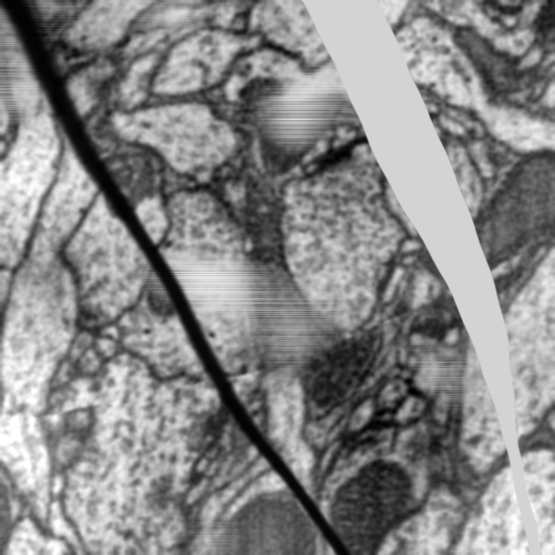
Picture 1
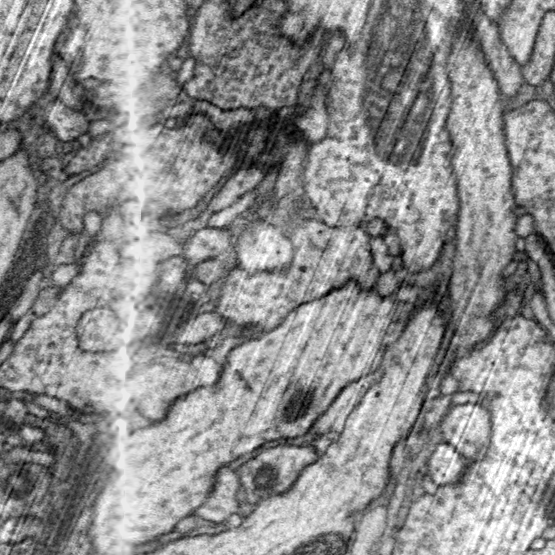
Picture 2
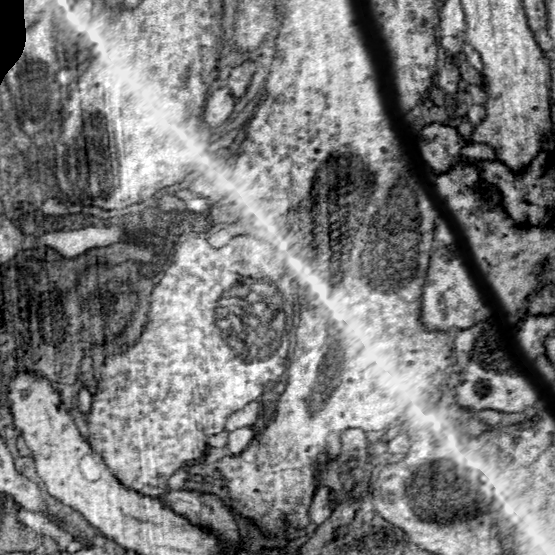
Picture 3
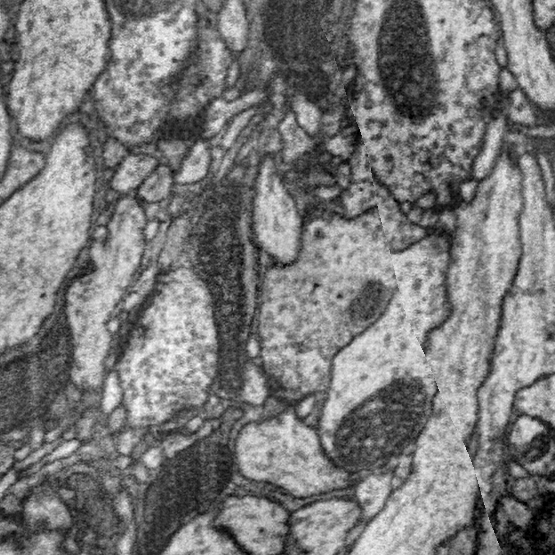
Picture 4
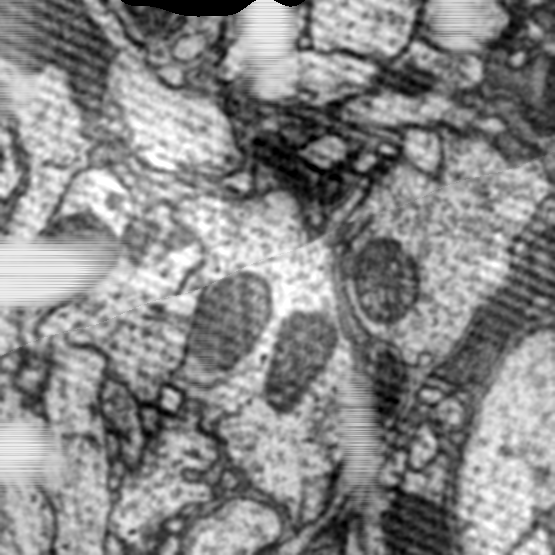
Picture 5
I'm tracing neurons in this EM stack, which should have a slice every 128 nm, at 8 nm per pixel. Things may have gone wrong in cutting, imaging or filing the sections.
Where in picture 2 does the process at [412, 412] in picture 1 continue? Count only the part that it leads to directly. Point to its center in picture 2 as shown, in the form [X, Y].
[68, 125]

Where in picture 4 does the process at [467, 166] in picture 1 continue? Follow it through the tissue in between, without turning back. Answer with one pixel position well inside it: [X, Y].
[90, 302]

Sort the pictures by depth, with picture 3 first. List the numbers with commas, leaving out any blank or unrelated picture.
3, 5, 1, 4, 2

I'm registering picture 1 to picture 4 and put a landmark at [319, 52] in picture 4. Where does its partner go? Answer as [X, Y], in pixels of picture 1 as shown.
[255, 518]

